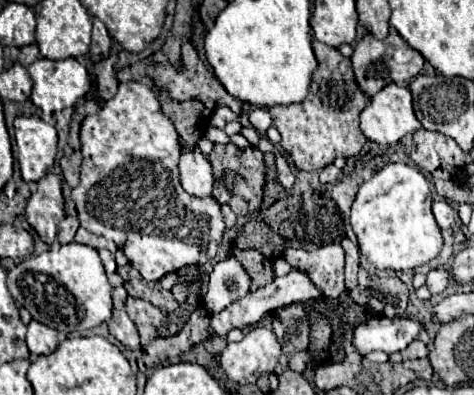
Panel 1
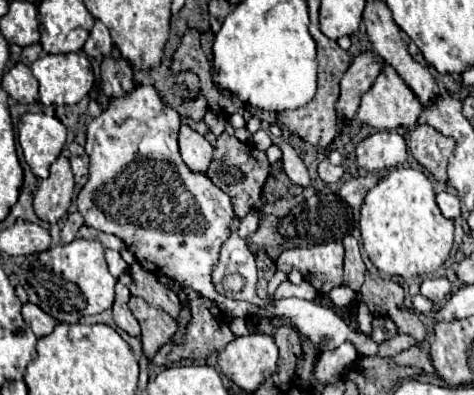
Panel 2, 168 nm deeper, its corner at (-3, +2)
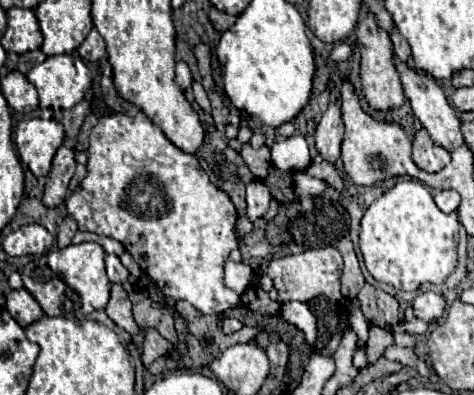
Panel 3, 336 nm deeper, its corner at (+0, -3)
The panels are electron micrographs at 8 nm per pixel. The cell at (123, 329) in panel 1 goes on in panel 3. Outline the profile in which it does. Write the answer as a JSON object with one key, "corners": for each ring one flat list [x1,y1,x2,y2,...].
{"corners":[[113,284,113,286,111,286,111,300,109,300,105,312,107,312,107,316,109,316,117,326,121,326,125,332,129,332,129,334,139,334,139,326,135,324,133,314,131,314,131,300,127,298,127,292,121,284]]}

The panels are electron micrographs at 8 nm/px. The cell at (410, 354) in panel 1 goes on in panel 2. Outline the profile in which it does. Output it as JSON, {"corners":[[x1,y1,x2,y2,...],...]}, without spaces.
{"corners":[[398,334,395,337,390,337,386,339,384,343,380,343,380,351,378,355,380,357,394,357,396,353,400,353,408,347,417,345,417,342,409,335]]}

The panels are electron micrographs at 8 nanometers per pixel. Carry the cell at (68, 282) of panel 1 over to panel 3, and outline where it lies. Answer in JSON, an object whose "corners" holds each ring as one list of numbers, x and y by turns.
{"corners":[[97,242,71,244,61,250,51,250,43,256,35,256,25,268,21,268,23,286,35,296,47,316,63,316,83,320,93,310,105,308,110,298,111,282,105,274,105,250]]}

